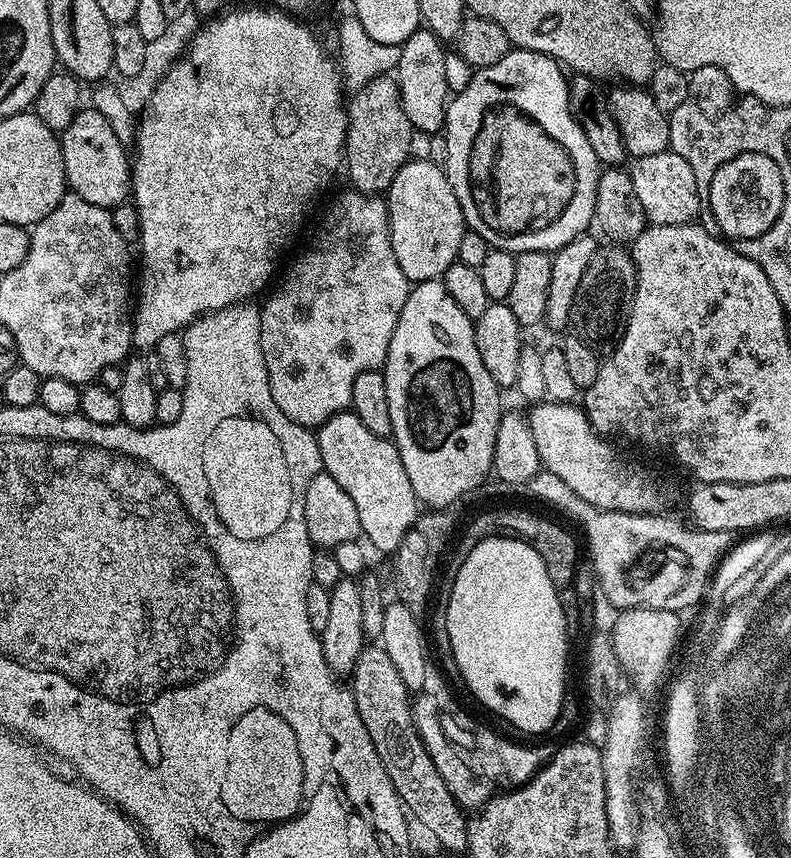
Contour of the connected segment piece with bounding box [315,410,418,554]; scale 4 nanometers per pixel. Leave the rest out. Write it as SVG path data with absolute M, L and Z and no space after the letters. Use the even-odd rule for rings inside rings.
M350 410L334 414L326 423L315 429L315 433L323 471L328 472L330 478L334 478L334 482L338 482L338 486L342 486L342 490L346 490L346 494L350 494L350 498L354 501L354 506L358 509L358 522L360 523L363 539L367 541L369 545L372 543L380 552L388 552L388 554L395 553L396 549L400 547L404 535L412 530L412 525L417 523L418 520L418 511L416 512L416 508L418 509L418 501L414 494L414 486L410 486L410 474L406 474L406 466L402 466L402 454L396 449L395 443L387 436L379 436L370 430L366 430L366 426L362 426L361 420Z

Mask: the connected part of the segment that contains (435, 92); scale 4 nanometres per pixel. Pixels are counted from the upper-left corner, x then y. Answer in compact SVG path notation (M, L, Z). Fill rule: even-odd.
M422 26L400 49L398 83L406 115L418 132L436 134L448 119L450 91L448 92L448 64L444 61L445 45L435 34ZM400 75L400 76L399 76Z

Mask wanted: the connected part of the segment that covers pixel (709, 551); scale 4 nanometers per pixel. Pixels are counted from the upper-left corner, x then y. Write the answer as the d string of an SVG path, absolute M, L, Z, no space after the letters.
M542 470L537 476L526 485L527 491L532 491L538 499L544 504L549 504L552 508L557 508L560 512L565 512L572 520L577 520L584 527L584 536L588 539L588 552L592 555L591 571L594 573L595 583L598 585L598 592L605 596L610 603L616 607L616 610L626 608L653 608L654 610L670 610L677 614L683 613L683 608L692 608L704 596L704 591L709 590L710 581L713 579L716 568L720 565L720 561L729 552L734 544L733 537L726 532L715 532L714 530L702 530L693 526L691 523L683 522L679 524L676 520L667 520L664 516L656 516L657 514L633 514L630 512L606 512L599 508L595 508L590 502L586 502L582 498L578 498L578 494L574 494L574 490L570 490L570 486L566 486L566 482L562 482L562 478L558 478L554 473Z

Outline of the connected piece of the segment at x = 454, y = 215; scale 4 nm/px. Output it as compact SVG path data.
M409 158L394 176L394 180L390 182L386 191L386 203L388 205L388 225L390 226L390 246L394 246L394 258L398 258L398 266L402 270L402 274L406 274L406 278L413 285L421 284L427 280L439 280L446 274L446 270L451 264L458 261L458 246L462 242L462 234L466 230L464 215L462 214L462 206L458 202L458 198L454 194L454 186L448 180L448 174L444 171L439 163L435 164L435 159L413 160Z

